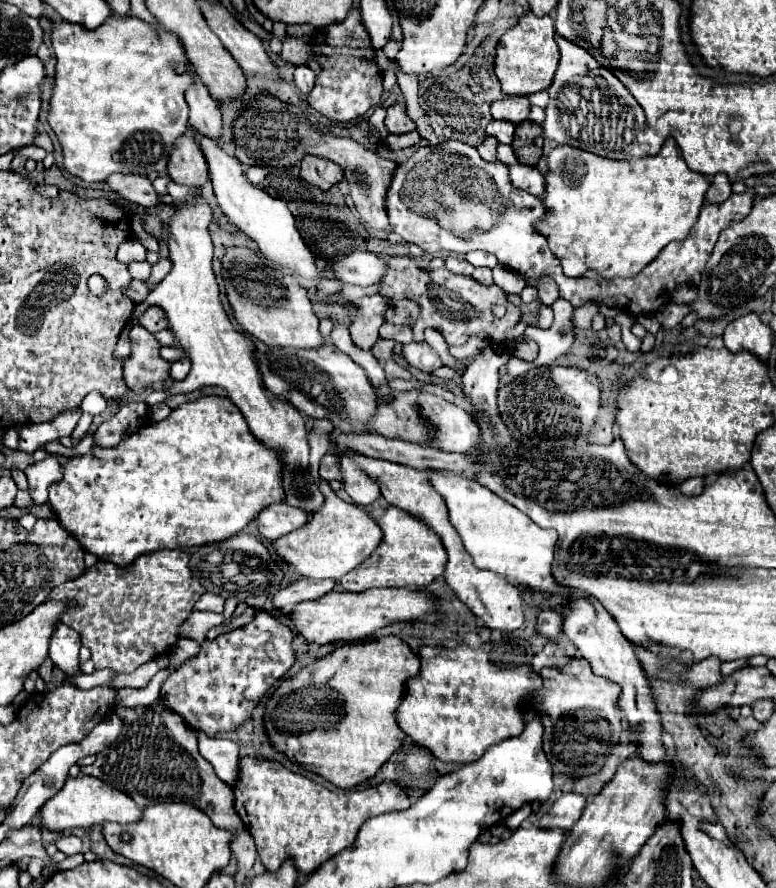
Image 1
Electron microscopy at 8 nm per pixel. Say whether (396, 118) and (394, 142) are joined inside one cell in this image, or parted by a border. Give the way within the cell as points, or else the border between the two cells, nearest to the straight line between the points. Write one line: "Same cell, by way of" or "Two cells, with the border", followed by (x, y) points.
Two cells, with the border (390, 134), (404, 135), (405, 133), (410, 133), (416, 130)

